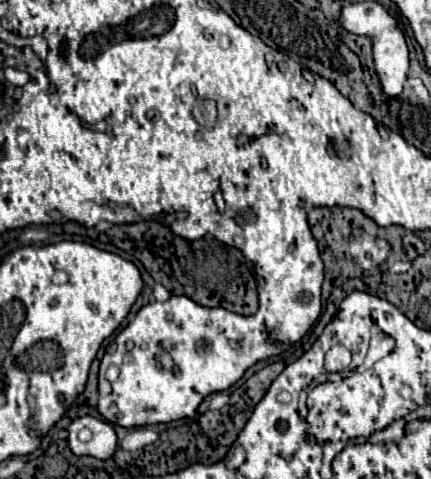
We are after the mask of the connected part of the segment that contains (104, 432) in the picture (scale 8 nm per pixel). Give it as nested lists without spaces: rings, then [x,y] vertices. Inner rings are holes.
[[[80,417],[68,427],[68,447],[76,455],[92,455],[96,459],[110,459],[118,449],[118,435],[114,427],[96,417]]]

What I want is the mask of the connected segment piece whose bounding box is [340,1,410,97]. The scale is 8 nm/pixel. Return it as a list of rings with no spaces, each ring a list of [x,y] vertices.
[[[362,1],[362,3],[346,5],[342,9],[340,23],[350,33],[368,35],[372,39],[372,45],[374,45],[374,67],[376,67],[376,73],[380,75],[382,89],[390,97],[398,97],[402,93],[402,87],[404,87],[404,81],[406,81],[408,59],[410,59],[408,45],[406,45],[406,39],[404,39],[404,31],[400,29],[398,19],[394,15],[390,15],[380,3],[376,3],[376,1]]]

